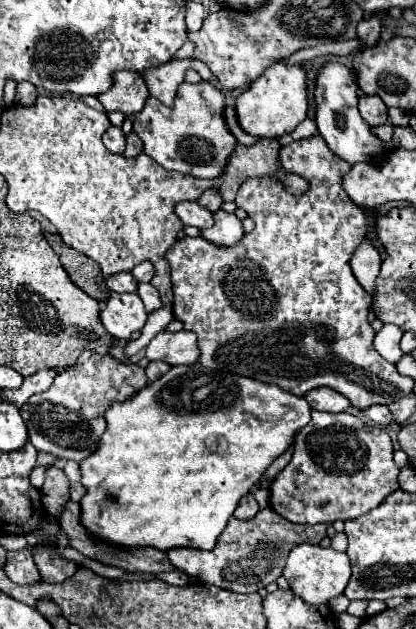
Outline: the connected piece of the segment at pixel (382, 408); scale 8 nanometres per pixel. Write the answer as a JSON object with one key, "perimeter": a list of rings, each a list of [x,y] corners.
{"perimeter":[[[374,405],[374,407],[368,407],[366,411],[362,411],[362,415],[370,421],[374,421],[376,425],[390,425],[394,423],[394,417],[390,413],[390,409],[386,405]]]}

